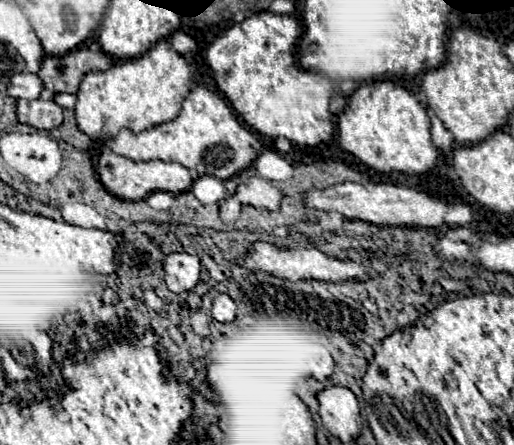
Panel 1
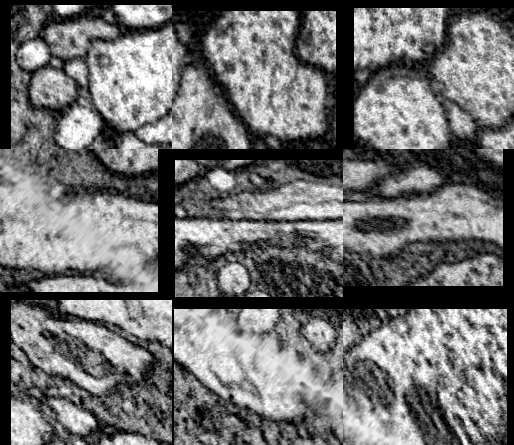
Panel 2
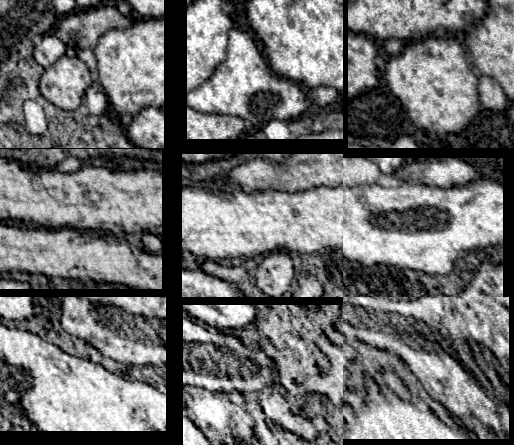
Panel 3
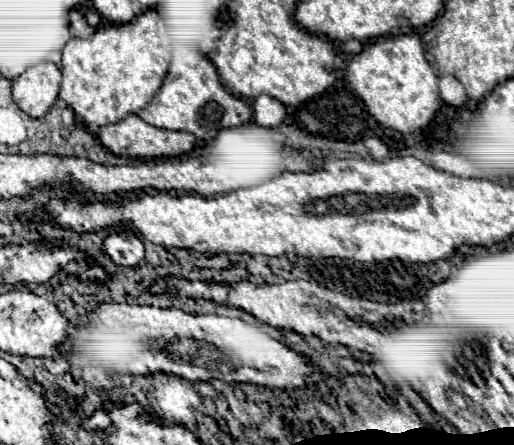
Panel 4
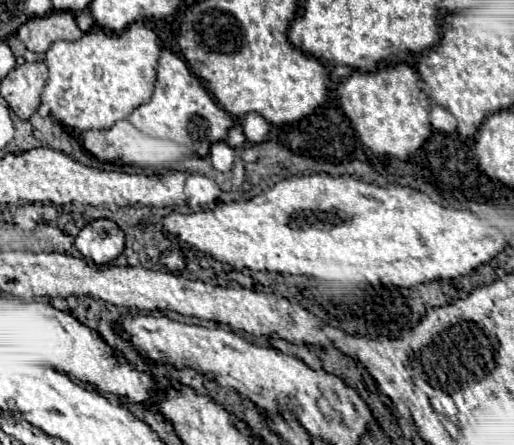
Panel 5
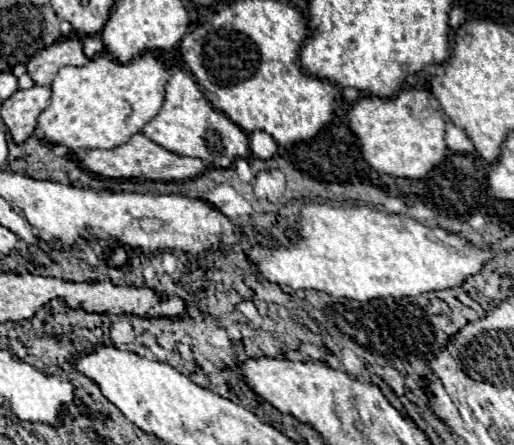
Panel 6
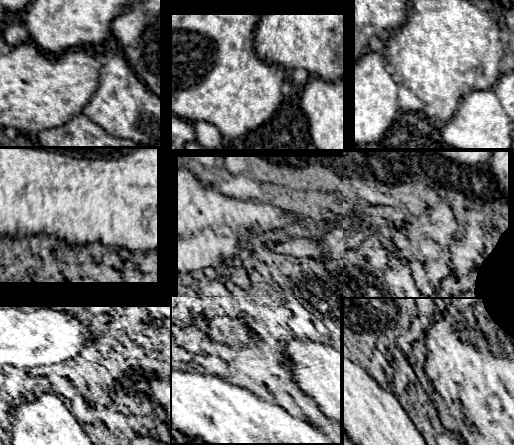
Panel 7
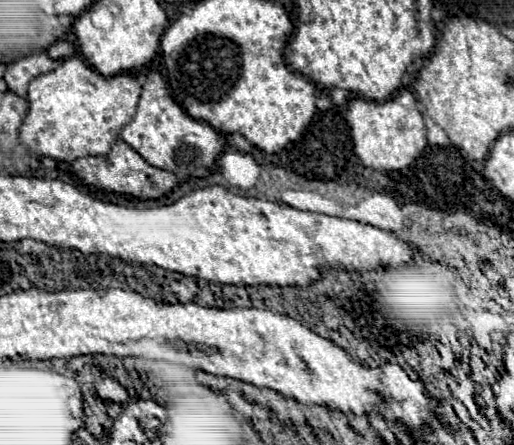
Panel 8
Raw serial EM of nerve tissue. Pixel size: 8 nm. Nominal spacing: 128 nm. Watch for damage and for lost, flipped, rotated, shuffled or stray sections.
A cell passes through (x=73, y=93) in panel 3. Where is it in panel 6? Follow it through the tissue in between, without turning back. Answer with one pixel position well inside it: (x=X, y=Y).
(x=21, y=109)

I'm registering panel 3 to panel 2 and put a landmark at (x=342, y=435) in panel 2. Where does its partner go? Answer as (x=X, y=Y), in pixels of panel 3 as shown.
(x=367, y=386)

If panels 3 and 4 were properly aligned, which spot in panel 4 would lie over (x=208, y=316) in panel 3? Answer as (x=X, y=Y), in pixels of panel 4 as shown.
(x=170, y=309)

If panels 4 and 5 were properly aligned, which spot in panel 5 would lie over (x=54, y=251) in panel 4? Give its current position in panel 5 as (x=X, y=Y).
(x=35, y=247)

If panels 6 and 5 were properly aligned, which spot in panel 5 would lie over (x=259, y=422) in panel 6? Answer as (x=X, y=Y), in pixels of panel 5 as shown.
(x=246, y=406)

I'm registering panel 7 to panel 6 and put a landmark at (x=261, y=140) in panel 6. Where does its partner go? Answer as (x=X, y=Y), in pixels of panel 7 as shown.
(x=212, y=128)

